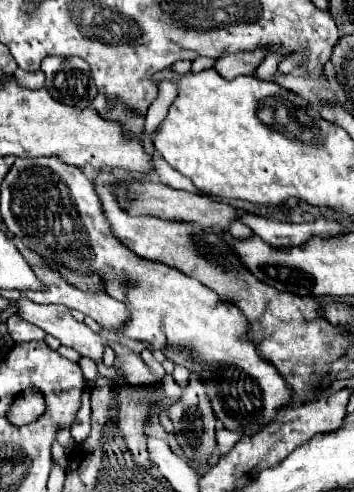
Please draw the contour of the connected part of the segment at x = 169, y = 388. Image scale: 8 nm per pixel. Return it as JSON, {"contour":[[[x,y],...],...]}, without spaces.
{"contour":[[[166,374],[166,376],[162,378],[162,384],[164,384],[164,392],[166,392],[166,396],[168,396],[168,398],[172,398],[172,400],[180,398],[182,388],[180,388],[180,384],[172,378],[172,374]]]}

